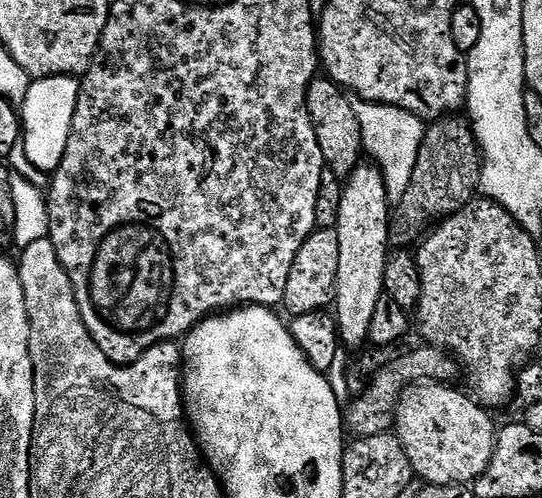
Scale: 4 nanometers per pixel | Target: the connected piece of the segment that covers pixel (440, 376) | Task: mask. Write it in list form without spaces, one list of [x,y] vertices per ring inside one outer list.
[[[423,345],[417,351],[409,350],[400,360],[394,360],[381,368],[370,379],[369,386],[351,400],[343,412],[344,426],[353,436],[365,439],[375,435],[383,435],[393,430],[396,421],[397,403],[400,396],[411,384],[431,381],[433,384],[447,384],[456,375],[458,363],[447,351],[435,345]]]

